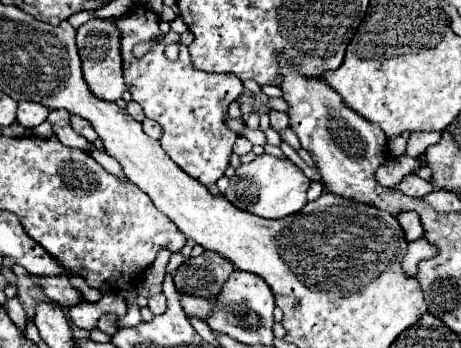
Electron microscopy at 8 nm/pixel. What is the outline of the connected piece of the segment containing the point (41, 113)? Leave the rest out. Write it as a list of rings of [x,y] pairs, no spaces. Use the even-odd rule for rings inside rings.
[[[20,101],[18,103],[18,123],[28,127],[28,129],[34,129],[38,127],[42,121],[48,119],[48,109],[42,107],[40,103],[32,103],[32,101]]]

